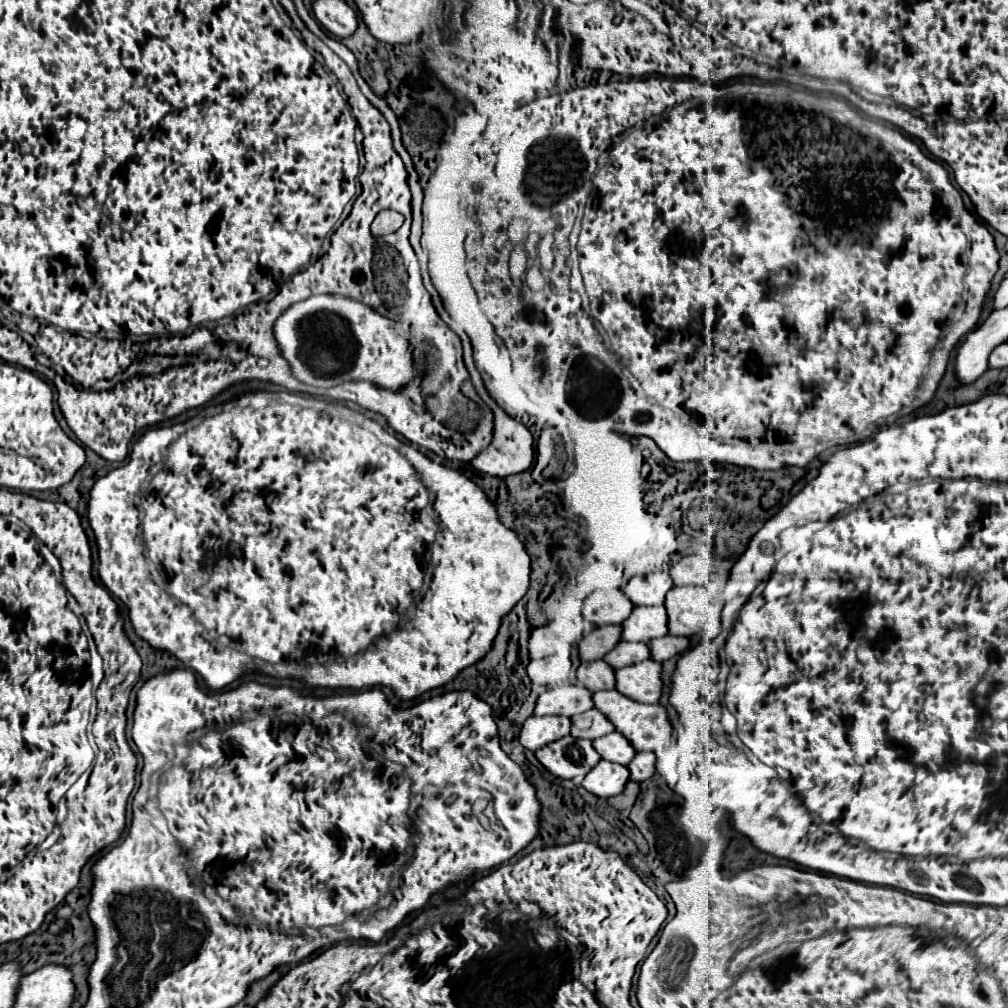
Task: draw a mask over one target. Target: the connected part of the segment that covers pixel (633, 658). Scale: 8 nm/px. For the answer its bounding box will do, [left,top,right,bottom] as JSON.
[605,642,651,670]

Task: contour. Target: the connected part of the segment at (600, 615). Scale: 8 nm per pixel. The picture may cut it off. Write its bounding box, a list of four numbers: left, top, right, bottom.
[582,588,633,626]

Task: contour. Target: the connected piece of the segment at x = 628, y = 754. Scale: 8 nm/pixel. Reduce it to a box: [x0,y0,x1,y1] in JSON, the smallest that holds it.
[593,732,635,766]

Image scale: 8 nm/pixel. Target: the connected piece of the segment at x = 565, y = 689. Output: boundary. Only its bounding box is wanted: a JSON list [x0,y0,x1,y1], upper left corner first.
[535,684,593,716]

